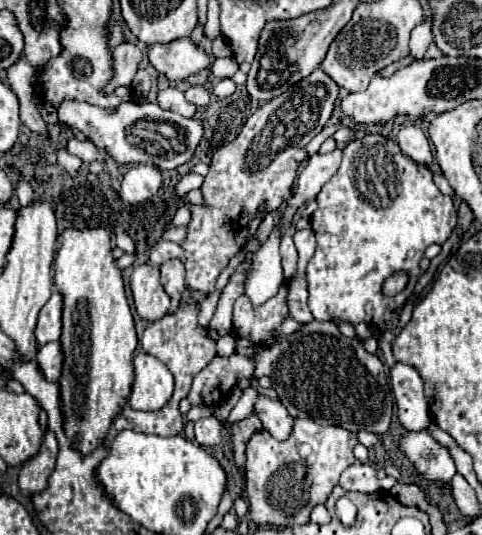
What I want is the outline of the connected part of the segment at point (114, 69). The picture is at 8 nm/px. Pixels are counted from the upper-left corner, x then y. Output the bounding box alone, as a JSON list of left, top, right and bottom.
[103,43,141,95]

